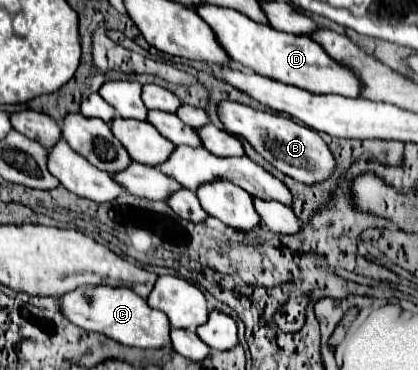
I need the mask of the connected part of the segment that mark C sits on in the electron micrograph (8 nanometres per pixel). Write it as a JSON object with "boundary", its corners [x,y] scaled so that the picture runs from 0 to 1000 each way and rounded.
{"boundary":[[[194,770],[156,797],[146,797],[146,830],[151,846],[170,873],[203,895],[227,895],[246,900],[261,916],[304,932],[304,938],[333,938],[333,943],[390,943],[409,938],[409,873],[390,841],[376,841],[352,824],[352,814],[318,786],[299,776],[218,776],[218,770]]]}

